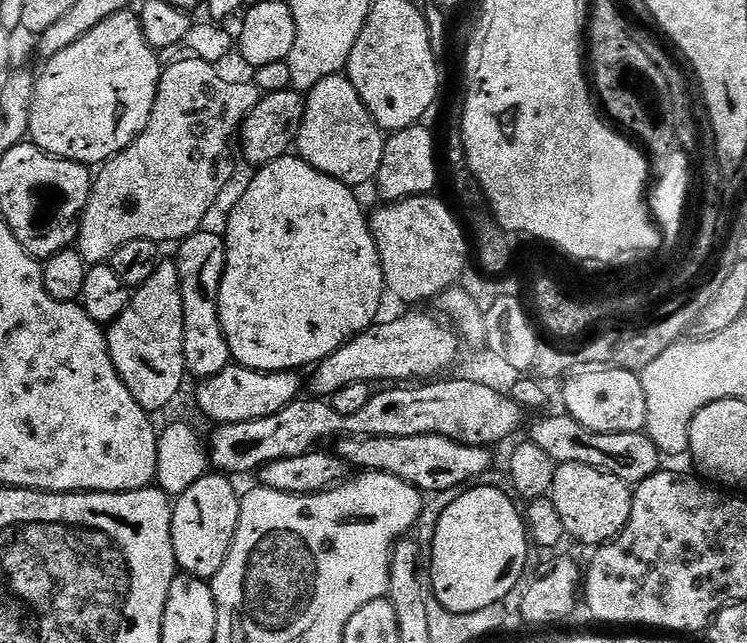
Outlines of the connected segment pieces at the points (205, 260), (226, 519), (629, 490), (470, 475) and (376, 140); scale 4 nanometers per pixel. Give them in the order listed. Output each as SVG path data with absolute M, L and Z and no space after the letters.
M201 230L185 240L179 241L180 253L174 256L176 269L180 275L180 289L182 290L182 310L184 311L184 366L189 377L196 376L197 381L209 380L214 374L222 374L232 363L232 351L224 337L218 314L218 298L224 277L224 263L226 262L226 248L224 237L219 231L208 232Z
M224 474L204 475L188 490L175 497L172 506L172 541L176 567L183 575L211 582L222 570L236 543L236 531L242 515L242 499L234 492Z
M566 462L556 465L554 482L550 498L554 502L554 507L558 509L558 514L562 518L562 526L569 537L572 536L580 544L592 544L599 546L608 544L620 535L620 531L628 525L628 519L632 513L633 485L628 484L622 478L618 478L609 472L598 470L594 466L582 466L578 462Z
M342 436L335 441L334 451L353 469L385 472L394 478L402 478L407 484L419 488L424 494L445 492L451 488L463 489L479 481L476 479L486 475L492 468L492 456L488 448L466 446L445 436L415 436L414 438Z
M341 74L322 78L306 93L304 121L296 136L295 151L314 170L349 186L371 185L382 166L386 136L374 122L358 90Z

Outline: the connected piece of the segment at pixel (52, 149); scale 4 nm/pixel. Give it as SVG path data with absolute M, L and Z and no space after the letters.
M129 10L119 12L114 18L108 18L106 22L102 22L102 26L94 26L94 30L90 30L90 34L78 38L78 42L74 42L74 46L66 46L66 50L47 57L45 64L48 65L45 66L44 73L39 73L36 89L34 90L34 106L30 110L30 130L28 135L31 143L36 144L44 152L49 152L52 156L57 156L63 160L73 160L79 164L87 164L89 166L103 165L111 160L112 157L117 156L122 150L126 150L146 130L146 126L150 122L150 114L154 110L154 102L158 94L162 71L162 63L160 64L160 60L156 56L159 56L157 49L150 47L146 42L144 28L140 24L139 15L135 11Z

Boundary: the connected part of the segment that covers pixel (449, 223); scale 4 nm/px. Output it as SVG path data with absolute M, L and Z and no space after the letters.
M439 195L411 196L405 200L393 200L381 203L376 213L371 213L372 237L378 246L378 254L384 271L384 287L392 292L400 300L412 304L408 306L420 306L423 300L432 300L443 297L460 280L464 267L470 260L470 240L464 237L456 216L439 200Z

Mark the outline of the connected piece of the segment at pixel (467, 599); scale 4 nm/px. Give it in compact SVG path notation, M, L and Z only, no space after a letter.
M472 486L461 491L454 498L454 502L446 506L439 522L434 525L433 532L436 533L432 536L432 548L430 544L432 591L435 603L454 614L470 614L494 606L525 579L524 571L528 568L530 537L525 517L521 509L520 512L516 509L517 501L511 495L508 497L500 488L476 487L480 486Z

